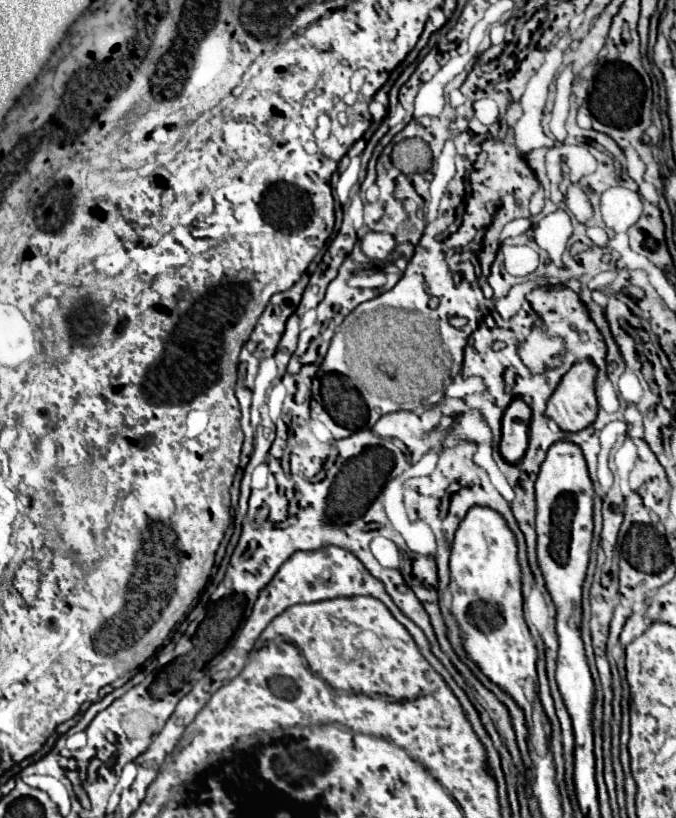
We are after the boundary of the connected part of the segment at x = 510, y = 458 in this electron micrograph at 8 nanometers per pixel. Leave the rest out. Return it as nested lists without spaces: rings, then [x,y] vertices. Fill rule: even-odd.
[[[516,398],[504,412],[500,454],[508,464],[518,464],[528,448],[530,408],[522,398]]]

